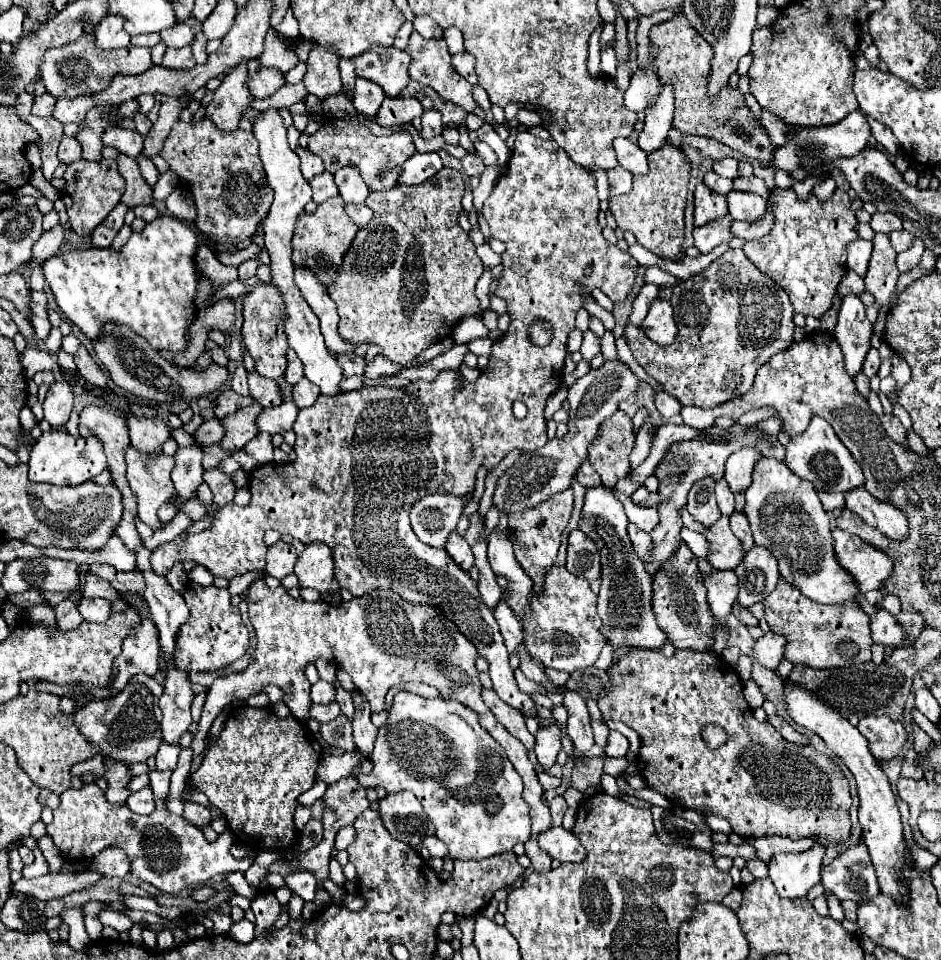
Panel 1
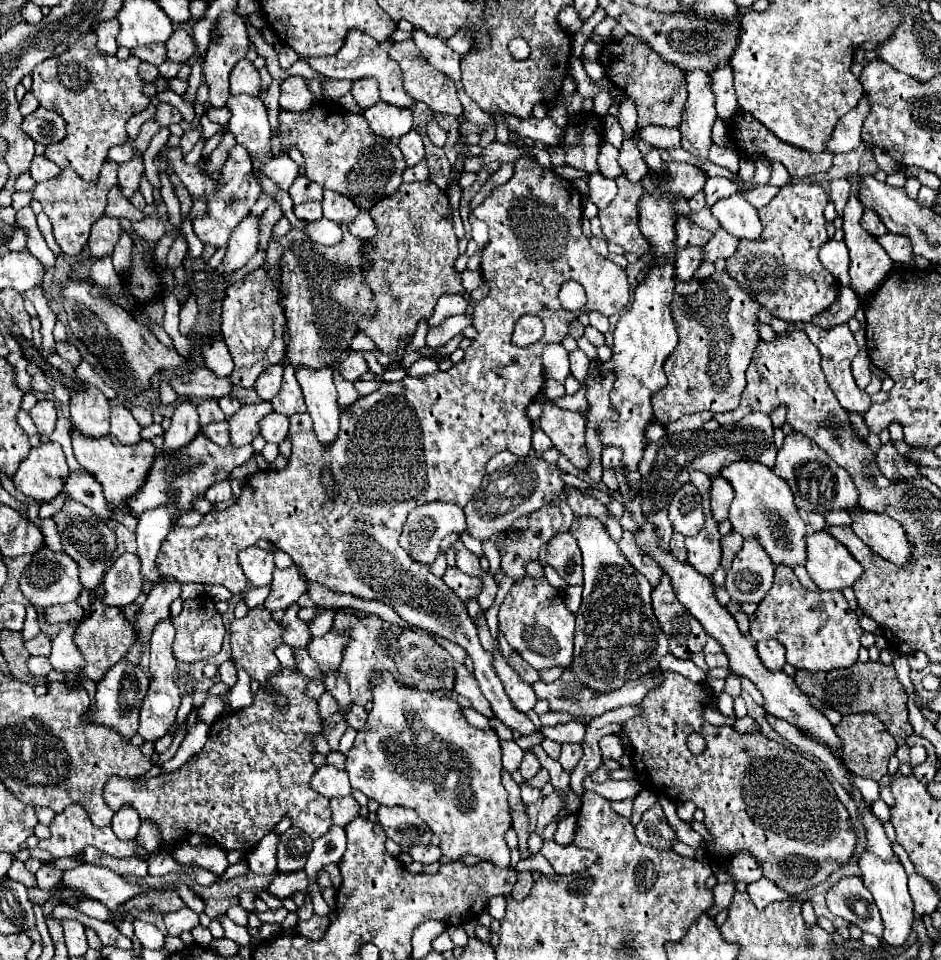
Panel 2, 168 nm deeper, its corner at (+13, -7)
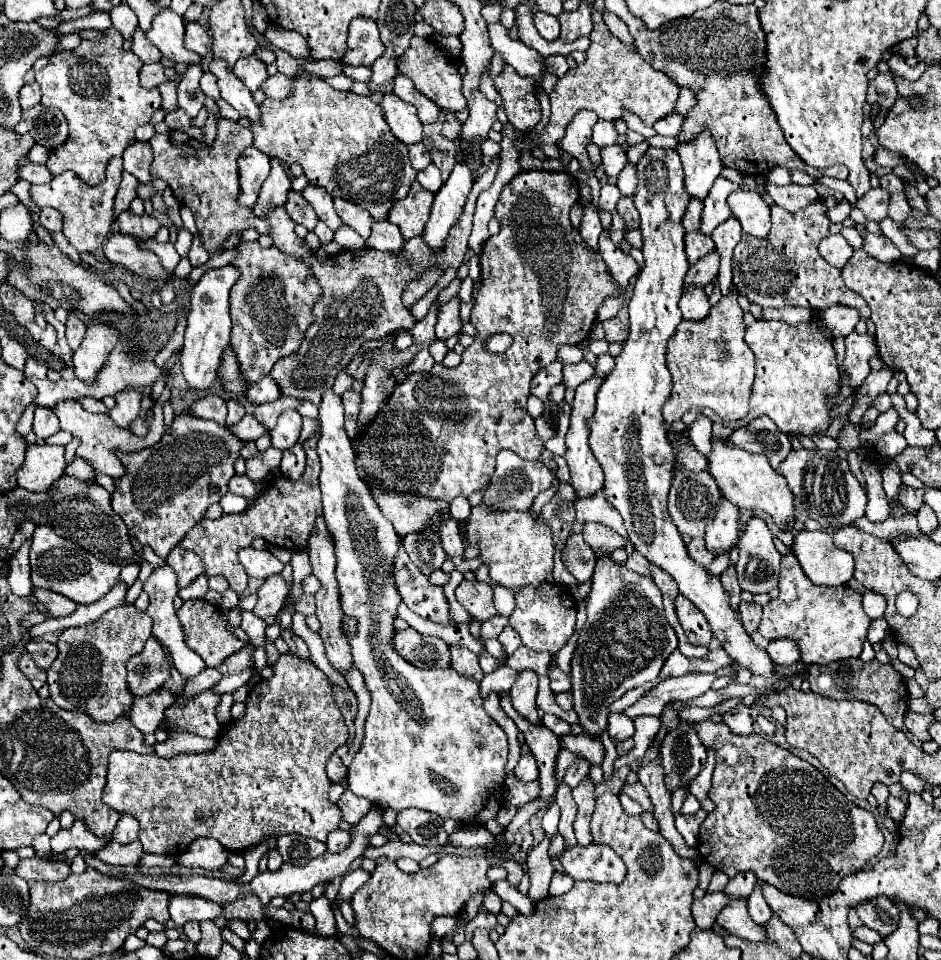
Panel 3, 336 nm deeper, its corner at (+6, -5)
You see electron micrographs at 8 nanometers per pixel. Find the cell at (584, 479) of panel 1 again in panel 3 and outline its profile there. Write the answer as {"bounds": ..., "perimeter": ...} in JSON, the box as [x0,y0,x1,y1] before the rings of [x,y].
{"bounds":[583,524,625,554],"perimeter":[[[585,524],[583,540],[593,548],[595,554],[611,554],[617,548],[625,548],[625,540],[603,524]]]}

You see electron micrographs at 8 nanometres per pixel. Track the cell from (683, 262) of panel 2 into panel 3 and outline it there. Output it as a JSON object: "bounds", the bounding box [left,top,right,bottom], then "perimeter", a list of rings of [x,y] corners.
{"bounds":[679,288,711,322],"perimeter":[[[687,288],[679,300],[679,308],[683,312],[683,320],[699,322],[707,318],[711,306],[707,302],[707,294],[703,292],[703,288]]]}

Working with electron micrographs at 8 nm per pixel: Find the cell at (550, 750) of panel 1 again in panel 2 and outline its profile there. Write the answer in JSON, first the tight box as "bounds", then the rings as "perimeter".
{"bounds":[520,750,542,780],"perimeter":[[[526,750],[524,752],[524,758],[522,758],[522,764],[520,764],[520,772],[522,772],[522,776],[524,776],[524,780],[530,780],[530,778],[534,778],[536,774],[538,774],[538,770],[540,770],[542,766],[540,766],[540,762],[538,762],[538,758],[536,758],[536,754],[532,752],[532,750]]]}

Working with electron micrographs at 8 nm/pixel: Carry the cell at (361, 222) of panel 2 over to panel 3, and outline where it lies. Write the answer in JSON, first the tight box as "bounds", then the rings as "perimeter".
{"bounds":[367,220,405,252],"perimeter":[[[381,220],[373,224],[367,246],[375,250],[385,250],[385,252],[401,252],[405,246],[405,240],[401,238],[401,232],[395,224],[391,224],[389,220]]]}

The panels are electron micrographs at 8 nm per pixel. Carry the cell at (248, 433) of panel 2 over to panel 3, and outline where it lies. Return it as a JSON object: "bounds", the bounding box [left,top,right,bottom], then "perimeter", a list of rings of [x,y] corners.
{"bounds":[255,396,299,430],"perimeter":[[[279,396],[275,402],[269,402],[269,404],[261,404],[255,408],[255,416],[261,424],[265,424],[267,430],[273,430],[275,428],[275,422],[277,418],[289,410],[289,408],[299,408],[299,400],[297,398],[285,398],[285,396]]]}

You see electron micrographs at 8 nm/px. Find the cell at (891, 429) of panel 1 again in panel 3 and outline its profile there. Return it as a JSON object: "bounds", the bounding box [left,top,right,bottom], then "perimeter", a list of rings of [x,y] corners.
{"bounds":[899,486,923,514],"perimeter":[[[901,486],[901,490],[899,490],[899,502],[901,502],[901,506],[907,512],[915,514],[921,508],[921,504],[923,504],[923,490],[921,488],[915,490],[915,488],[909,488],[909,486]]]}

